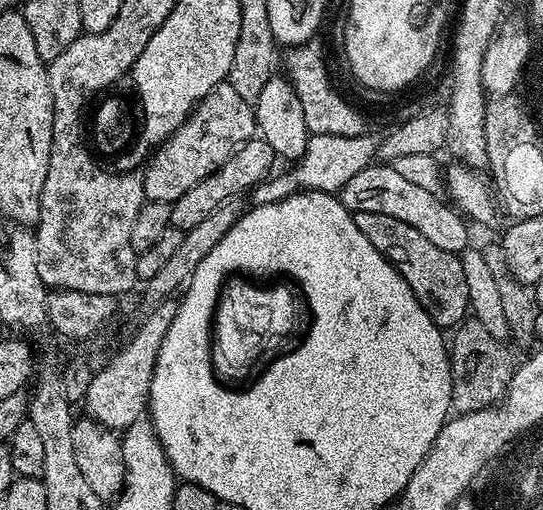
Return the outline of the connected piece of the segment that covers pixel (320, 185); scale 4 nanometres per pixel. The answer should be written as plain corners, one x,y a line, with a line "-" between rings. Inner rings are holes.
372,133
356,137
310,135
301,148
303,151
298,164
287,175
275,174
273,177
263,179
257,187
253,188
253,202
255,204
275,203
303,189
310,193
341,192
342,187
348,185
348,181
352,181
356,173
360,173
360,169
371,166
372,160
378,154
379,142
379,136
374,136

